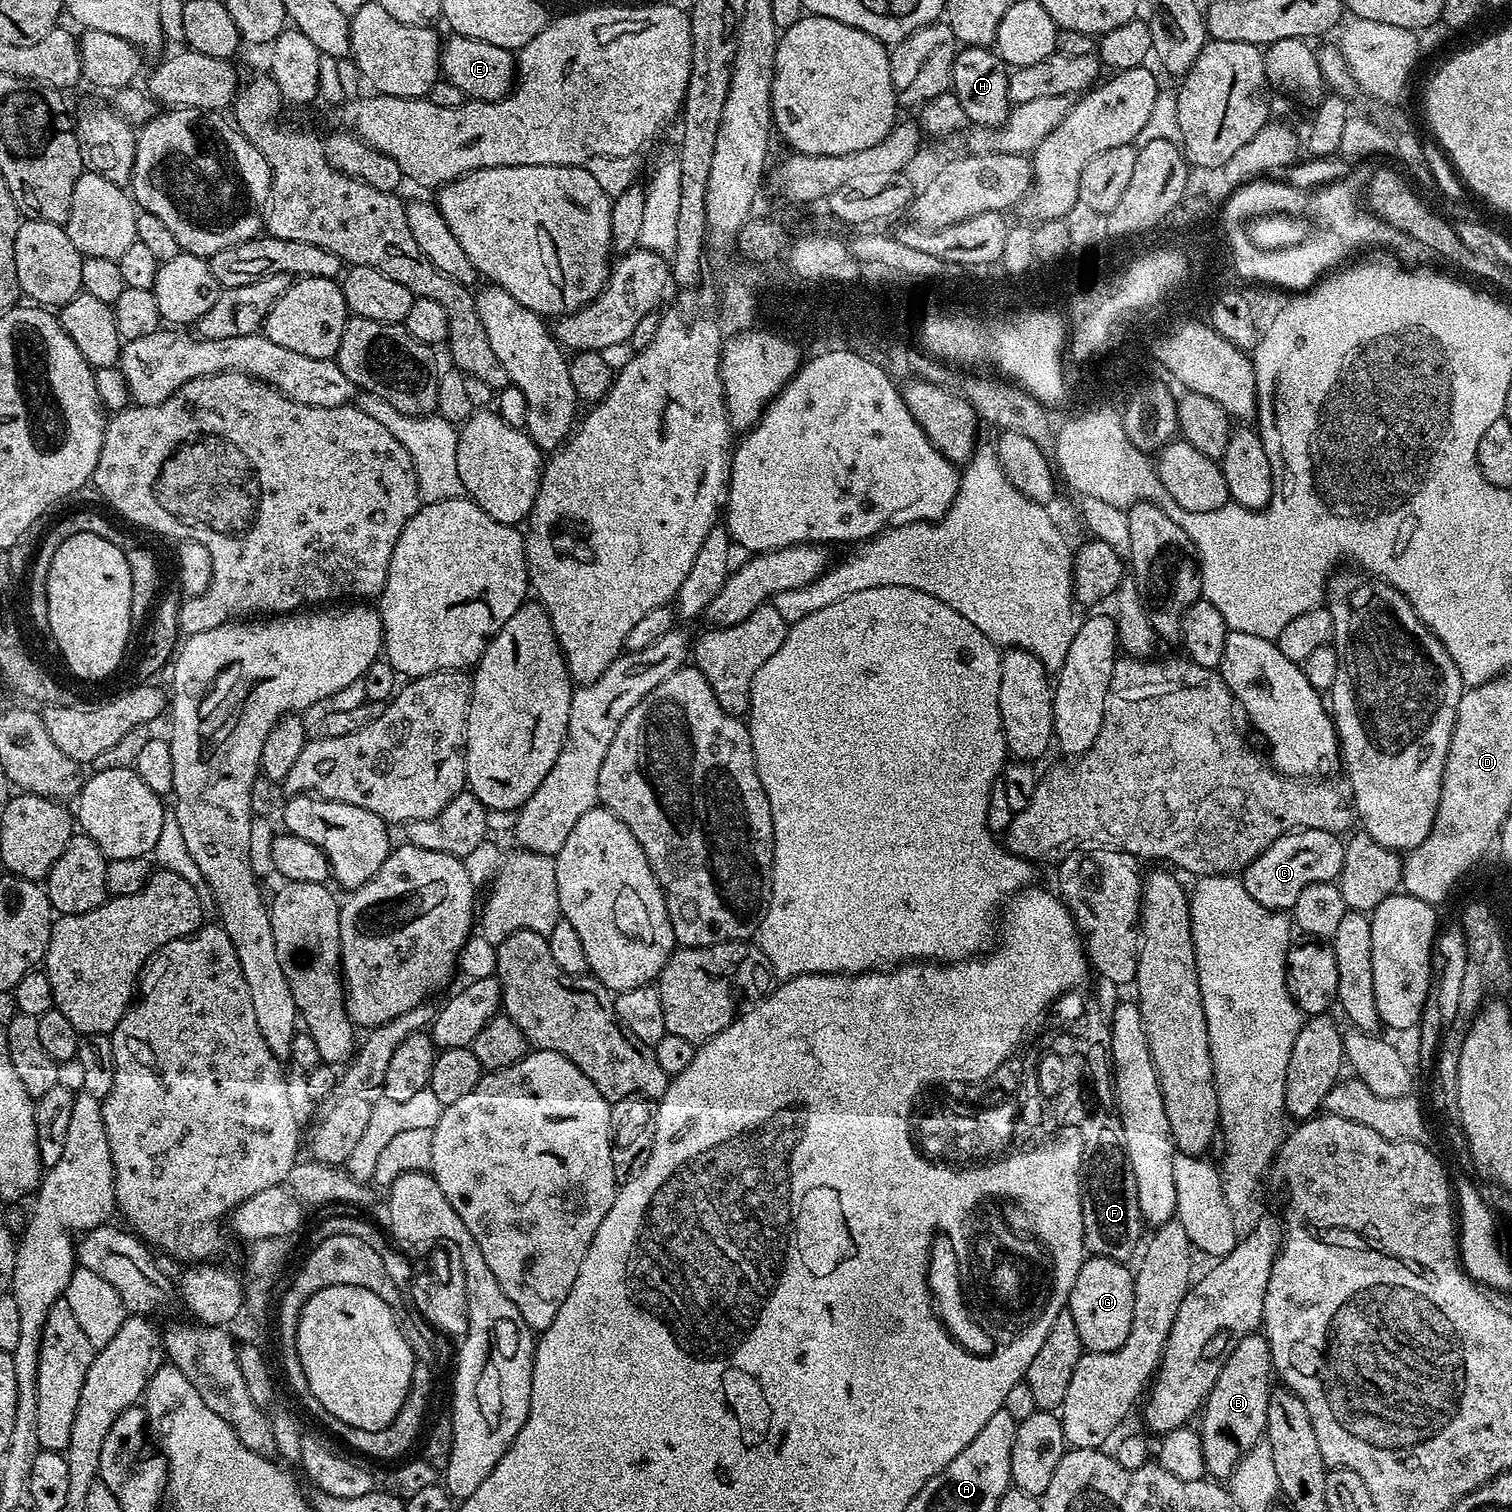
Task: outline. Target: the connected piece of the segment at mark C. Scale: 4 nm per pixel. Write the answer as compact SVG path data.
M1302 828L1286 833L1278 838L1249 868L1245 868L1242 879L1246 890L1250 890L1250 898L1254 898L1262 906L1273 910L1291 910L1294 902L1298 902L1298 894L1311 884L1326 884L1335 881L1342 870L1345 841L1337 833L1326 830L1310 830Z

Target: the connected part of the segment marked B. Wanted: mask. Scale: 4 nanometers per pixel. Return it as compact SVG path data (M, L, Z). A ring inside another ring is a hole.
M1253 1334L1242 1338L1242 1342L1234 1346L1230 1358L1226 1358L1226 1366L1222 1366L1218 1382L1214 1382L1207 1400L1204 1401L1204 1418L1198 1425L1205 1473L1209 1477L1220 1482L1227 1481L1244 1453L1261 1443L1266 1432L1268 1403L1273 1387L1272 1347L1268 1344L1267 1336Z

